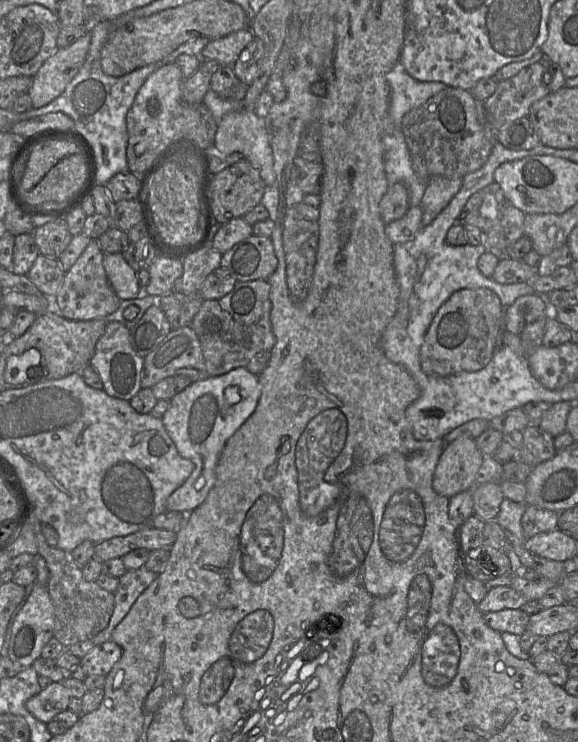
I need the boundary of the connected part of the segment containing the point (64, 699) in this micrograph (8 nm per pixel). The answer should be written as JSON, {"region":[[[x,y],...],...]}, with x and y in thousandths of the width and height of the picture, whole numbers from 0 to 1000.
{"region":[[[90,918],[64,937],[50,941],[43,953],[61,968],[83,974],[100,961],[118,956],[123,941],[119,930],[106,919]]]}

